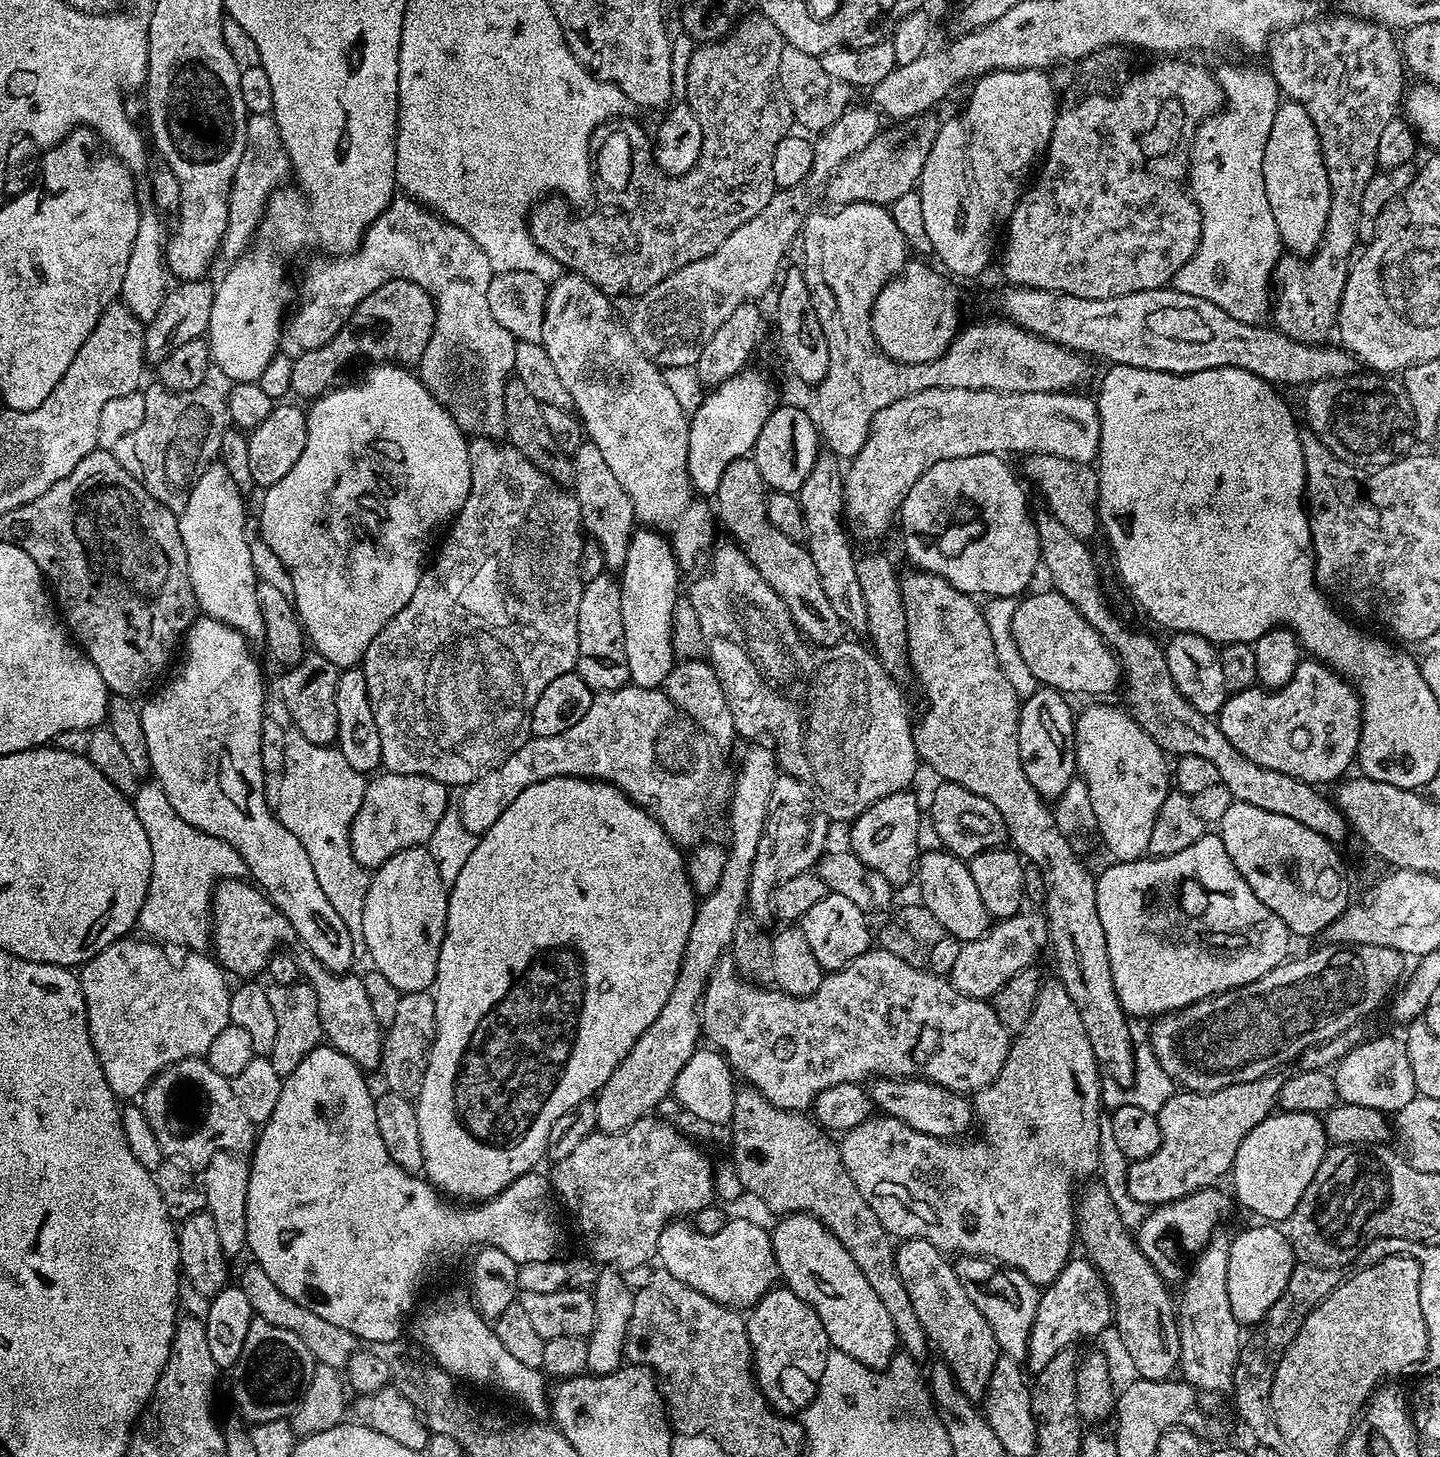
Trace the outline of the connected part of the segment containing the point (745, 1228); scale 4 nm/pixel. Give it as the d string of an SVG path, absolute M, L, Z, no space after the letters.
M729 1219L716 1234L709 1236L696 1232L691 1223L669 1222L660 1231L658 1260L659 1256L659 1267L674 1274L678 1282L686 1282L698 1294L706 1294L706 1298L737 1310L755 1308L781 1279L769 1229L752 1220Z

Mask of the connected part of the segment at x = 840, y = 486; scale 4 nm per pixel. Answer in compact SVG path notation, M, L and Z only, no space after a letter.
M831 452L819 453L810 470L806 474L806 482L802 482L798 499L804 515L806 547L814 558L814 566L818 566L820 575L819 591L824 592L832 612L844 624L849 624L856 632L863 633L867 629L866 598L862 598L862 586L856 573L857 557L852 557L848 546L849 535L846 533L844 515L844 478L842 464Z

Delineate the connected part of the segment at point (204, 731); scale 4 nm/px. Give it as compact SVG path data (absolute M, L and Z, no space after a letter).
M201 615L193 620L192 625L189 626L182 640L182 652L183 648L184 657L180 660L180 669L172 677L169 675L167 677L167 680L169 679L168 684L161 683L147 697L149 700L142 704L140 708L142 731L146 733L148 757L152 763L151 775L162 786L166 798L170 798L170 806L174 806L174 810L178 810L178 818L186 818L186 822L190 822L190 826L194 826L214 838L220 838L230 846L234 846L234 850L238 850L238 854L244 860L247 875L259 885L264 895L272 901L272 905L288 919L293 933L296 933L297 939L299 940L300 938L308 946L307 951L315 956L320 963L325 964L331 972L347 973L351 969L348 967L351 966L352 959L354 959L350 930L346 930L345 924L342 923L342 918L334 911L334 906L330 906L330 898L326 898L326 893L322 891L322 886L318 886L318 878L314 874L314 866L310 866L310 857L307 856L306 850L302 847L302 842L298 842L298 838L294 838L294 834L290 834L290 830L286 830L286 826L282 826L282 822L276 818L276 813L269 797L264 795L266 775L264 776L264 760L260 757L260 739L264 736L264 676L260 673L259 666L251 660L252 652L248 649L251 648L249 641L245 640L235 628L226 626L209 616Z

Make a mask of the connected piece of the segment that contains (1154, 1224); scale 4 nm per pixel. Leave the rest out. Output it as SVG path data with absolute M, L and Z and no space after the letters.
M1216 1186L1204 1188L1200 1192L1182 1197L1172 1204L1153 1207L1149 1211L1152 1213L1148 1217L1145 1215L1139 1221L1139 1223L1141 1222L1140 1233L1137 1231L1134 1236L1136 1242L1139 1244L1142 1254L1149 1259L1166 1281L1172 1282L1172 1279L1179 1274L1180 1264L1176 1261L1179 1256L1195 1257L1203 1248L1212 1243L1220 1215L1231 1206L1232 1202L1234 1204L1231 1195L1228 1197L1226 1193L1219 1192L1218 1189L1219 1187Z

